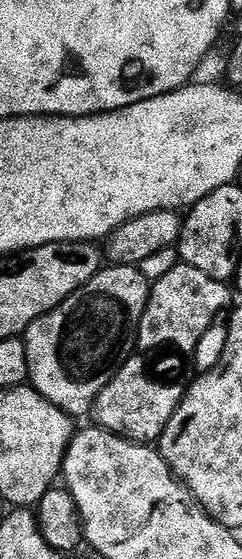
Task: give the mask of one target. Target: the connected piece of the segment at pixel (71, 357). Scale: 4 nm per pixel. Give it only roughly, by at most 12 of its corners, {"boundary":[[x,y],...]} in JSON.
{"boundary":[[105,266],[32,328],[89,396],[134,347],[151,281]]}

